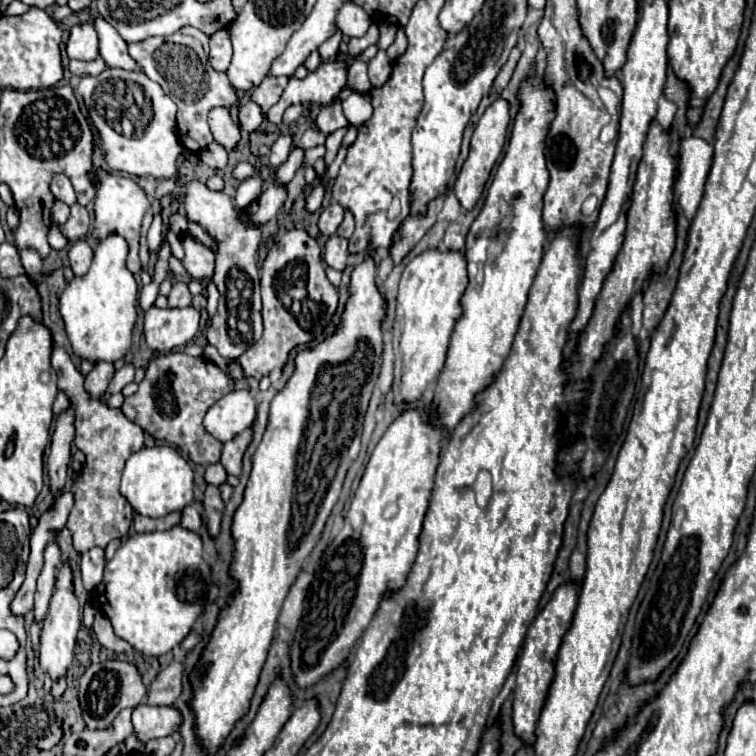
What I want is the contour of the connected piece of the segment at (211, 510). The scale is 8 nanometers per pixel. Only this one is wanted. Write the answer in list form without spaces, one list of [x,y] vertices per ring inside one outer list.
[[[208,486],[204,492],[204,522],[208,528],[208,534],[212,538],[218,536],[220,532],[220,520],[222,520],[222,512],[224,512],[224,502],[220,498],[220,490],[218,486]]]

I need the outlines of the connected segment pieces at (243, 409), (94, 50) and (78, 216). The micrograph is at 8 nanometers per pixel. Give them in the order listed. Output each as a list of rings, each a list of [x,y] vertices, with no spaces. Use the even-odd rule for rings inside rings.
[[[232,390],[216,400],[204,416],[204,428],[220,442],[232,440],[238,432],[252,426],[256,402],[248,390]]]
[[[90,22],[76,24],[70,28],[70,36],[66,42],[68,58],[76,60],[96,60],[98,58],[98,36]]]
[[[74,204],[70,218],[64,224],[58,224],[60,234],[68,240],[68,244],[82,240],[88,234],[88,228],[90,228],[90,212],[80,204]]]

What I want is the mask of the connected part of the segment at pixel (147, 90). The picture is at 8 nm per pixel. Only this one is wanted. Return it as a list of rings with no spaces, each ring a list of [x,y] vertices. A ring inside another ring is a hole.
[[[106,68],[98,76],[84,76],[78,84],[78,94],[84,100],[84,106],[100,134],[100,148],[104,152],[106,164],[116,172],[126,172],[132,176],[154,176],[154,178],[172,178],[176,174],[176,158],[182,154],[182,144],[176,132],[176,104],[162,92],[160,84],[152,82],[140,70],[120,70]]]

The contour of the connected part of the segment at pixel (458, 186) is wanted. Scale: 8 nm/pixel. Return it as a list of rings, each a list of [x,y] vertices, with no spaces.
[[[498,98],[494,100],[486,112],[482,114],[482,118],[478,120],[476,128],[474,128],[474,134],[472,134],[472,140],[470,140],[470,152],[468,152],[468,158],[464,160],[456,180],[454,180],[454,186],[452,186],[452,192],[456,194],[456,198],[460,200],[462,208],[466,210],[472,210],[478,202],[478,198],[482,196],[482,190],[488,182],[488,176],[496,164],[496,160],[500,158],[502,154],[502,148],[504,148],[504,142],[506,142],[506,128],[508,128],[508,122],[510,122],[510,112],[508,112],[508,102]]]

